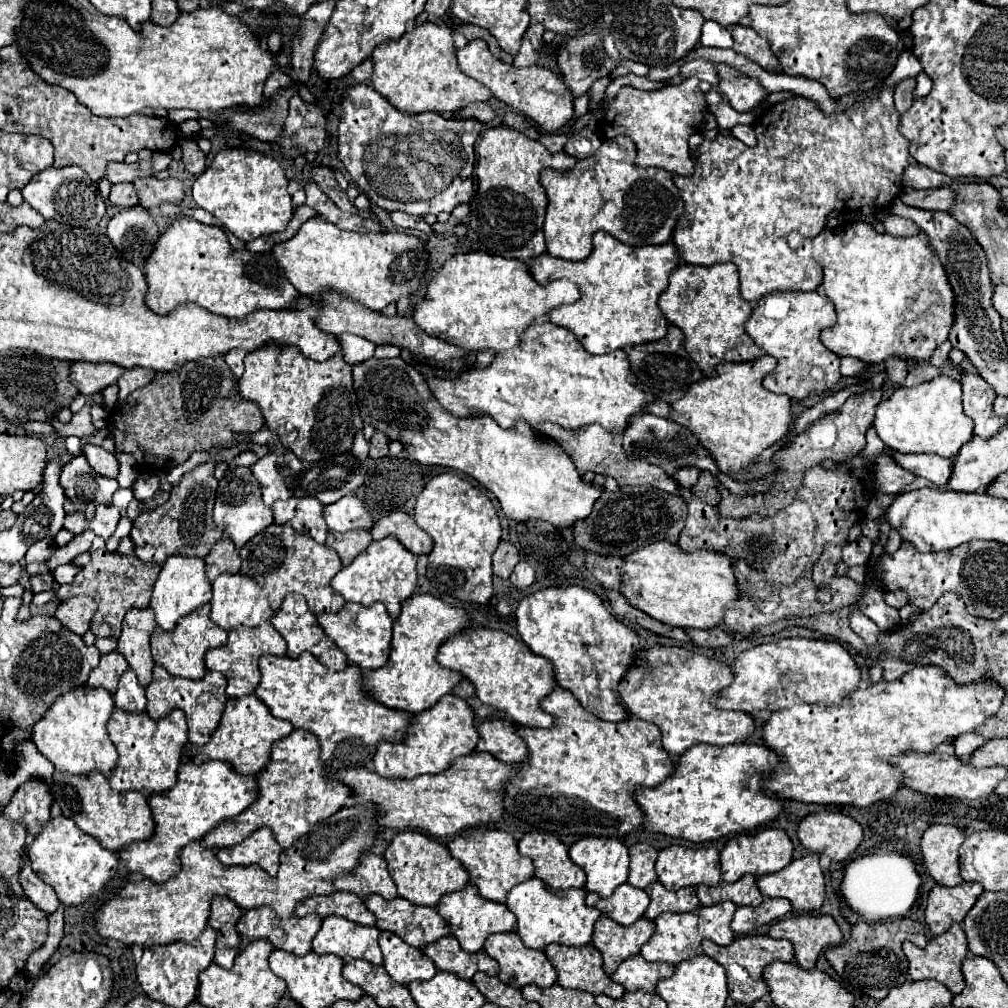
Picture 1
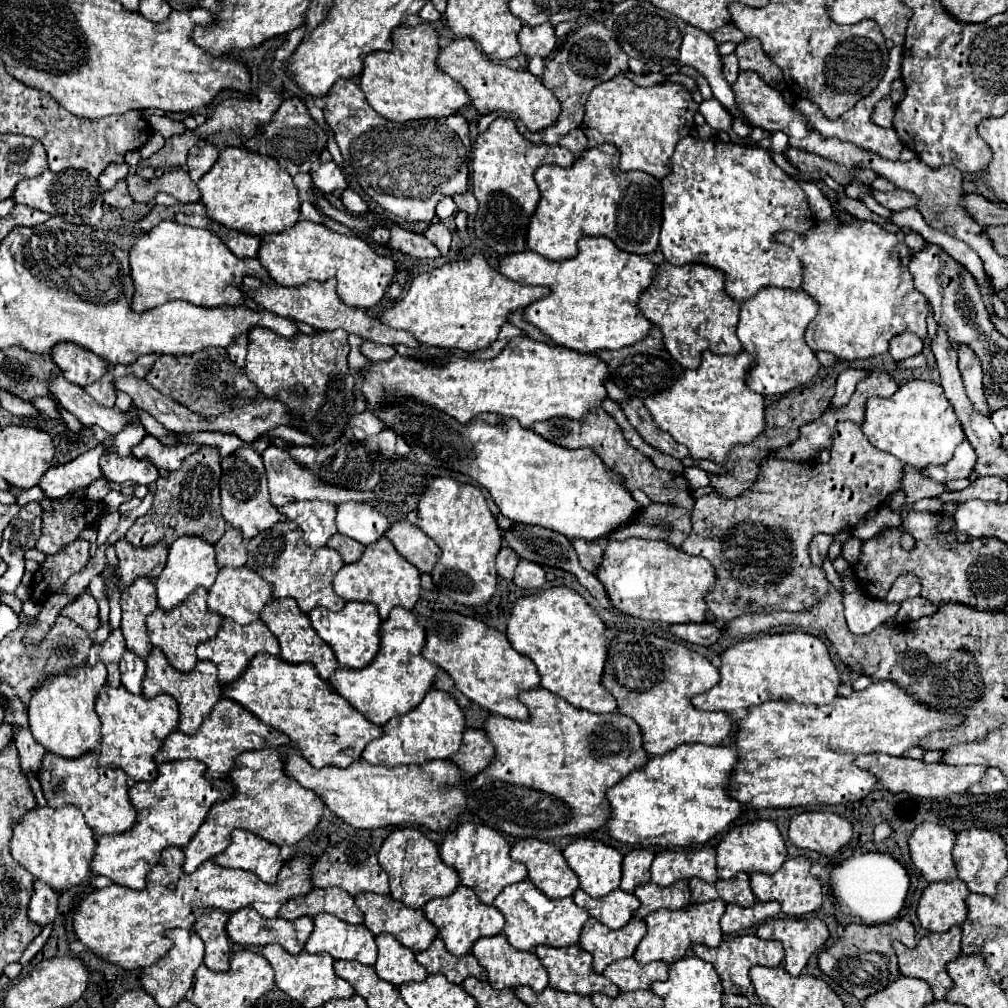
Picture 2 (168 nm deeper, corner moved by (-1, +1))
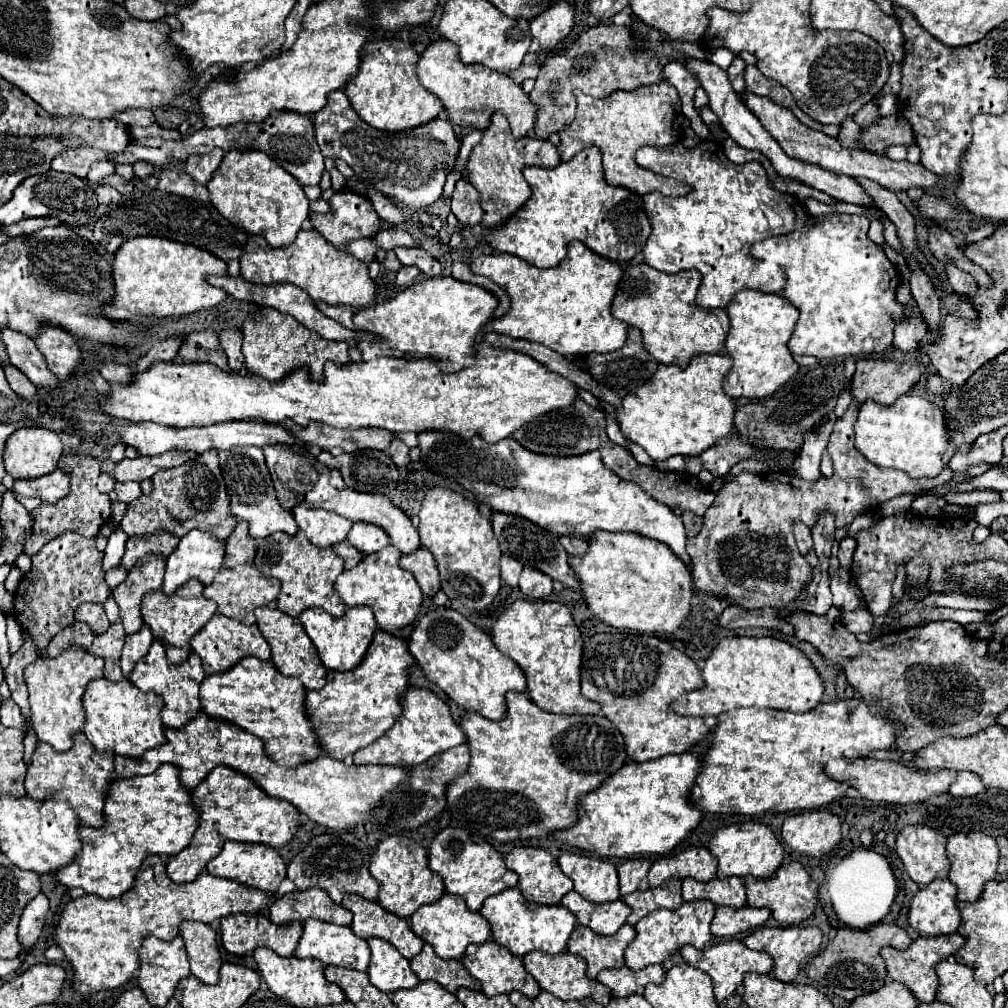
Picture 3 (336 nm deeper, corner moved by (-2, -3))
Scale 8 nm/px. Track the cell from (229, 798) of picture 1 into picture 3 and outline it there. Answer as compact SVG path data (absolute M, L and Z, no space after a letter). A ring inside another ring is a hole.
M163 764L149 776L133 776L133 778L115 778L109 798L105 802L105 818L107 824L103 828L89 828L81 826L83 848L81 854L75 858L73 864L57 870L57 880L67 888L81 886L89 894L97 894L101 898L117 898L133 888L136 874L141 868L141 862L147 856L161 854L161 856L175 856L185 846L189 846L197 824L199 824L199 808L193 804L193 794L185 790L181 782L181 770L173 764Z

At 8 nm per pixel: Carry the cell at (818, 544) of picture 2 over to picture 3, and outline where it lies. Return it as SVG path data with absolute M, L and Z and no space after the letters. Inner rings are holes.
M797 522L797 526L793 526L793 532L795 532L797 546L799 546L801 554L807 556L807 552L813 550L813 536L811 536L811 530L809 530L803 522Z

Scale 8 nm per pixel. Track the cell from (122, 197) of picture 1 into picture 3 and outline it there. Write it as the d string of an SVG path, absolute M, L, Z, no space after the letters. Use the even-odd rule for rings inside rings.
M97 186L95 194L97 194L97 200L99 200L101 206L109 206L109 204L119 204L121 202L121 194L111 186Z

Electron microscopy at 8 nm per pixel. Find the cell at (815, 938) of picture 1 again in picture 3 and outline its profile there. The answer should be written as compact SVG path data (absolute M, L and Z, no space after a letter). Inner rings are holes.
M761 926L743 942L751 950L765 950L773 956L773 976L781 982L793 982L801 964L819 950L821 930L815 926Z

